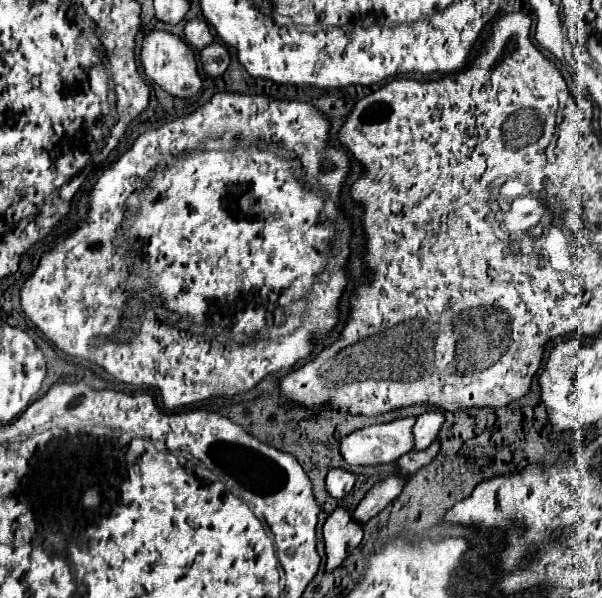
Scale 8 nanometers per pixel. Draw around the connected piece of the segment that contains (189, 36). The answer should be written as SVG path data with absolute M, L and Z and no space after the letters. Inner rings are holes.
M188 20L184 26L184 38L188 44L192 44L196 50L202 50L208 46L214 38L210 34L210 28L204 20Z

